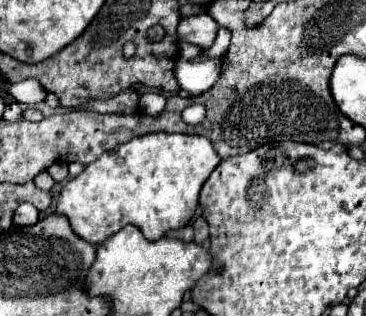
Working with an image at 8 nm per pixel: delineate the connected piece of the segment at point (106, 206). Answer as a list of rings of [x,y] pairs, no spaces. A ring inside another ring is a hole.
[[[167,132],[135,136],[71,178],[57,198],[55,212],[67,216],[75,234],[91,244],[103,242],[127,224],[137,226],[145,238],[157,240],[167,230],[189,224],[199,204],[199,190],[219,162],[221,158],[205,136]]]

